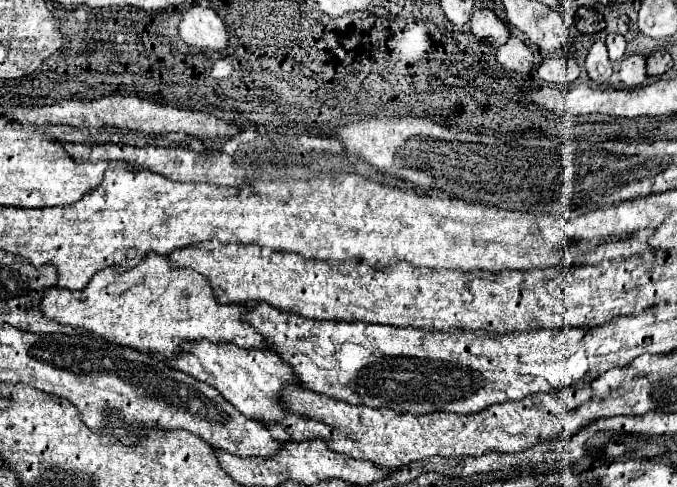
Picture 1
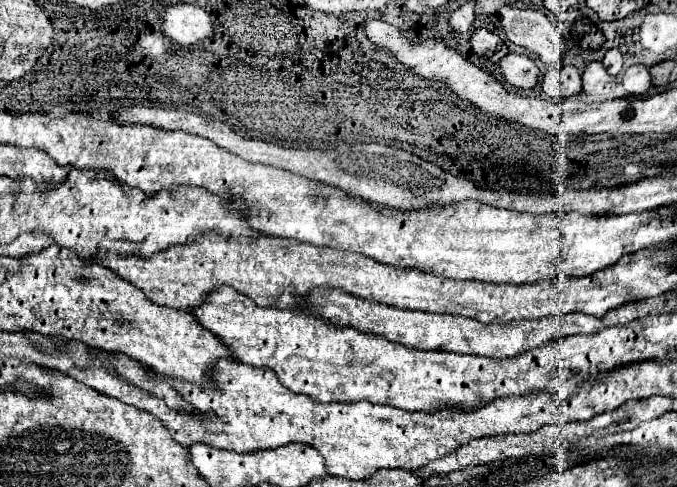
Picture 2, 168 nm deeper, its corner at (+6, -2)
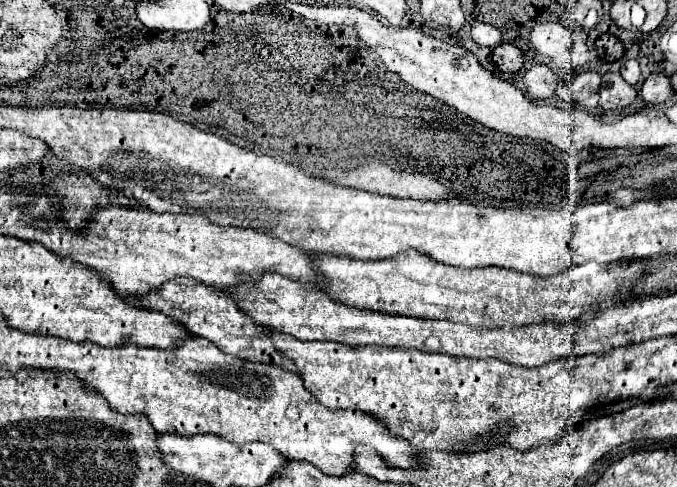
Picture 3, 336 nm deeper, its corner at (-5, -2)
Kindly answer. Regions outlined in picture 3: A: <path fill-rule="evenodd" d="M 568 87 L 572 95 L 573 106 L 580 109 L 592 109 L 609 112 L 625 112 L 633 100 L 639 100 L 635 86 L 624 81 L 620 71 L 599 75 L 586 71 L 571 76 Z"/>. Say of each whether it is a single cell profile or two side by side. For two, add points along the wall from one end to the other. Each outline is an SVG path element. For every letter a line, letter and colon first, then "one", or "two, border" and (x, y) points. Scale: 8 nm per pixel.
A: two, border (602, 75), (599, 91), (598, 107)

